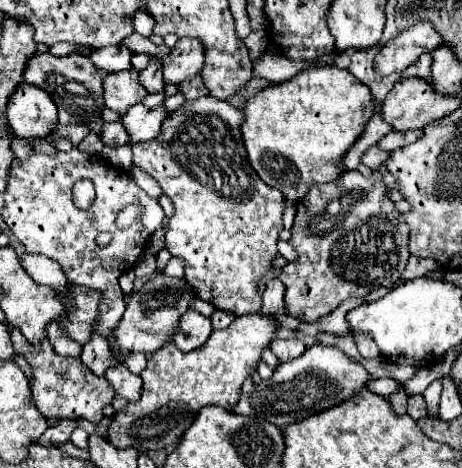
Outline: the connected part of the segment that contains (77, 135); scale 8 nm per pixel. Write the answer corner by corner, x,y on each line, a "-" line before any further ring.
73,124
73,126
59,126
55,132
57,132
59,138
67,138
73,146
77,146
89,134
89,128

